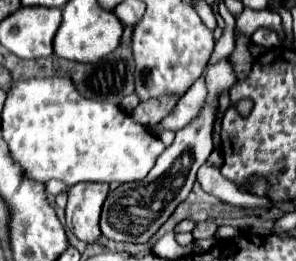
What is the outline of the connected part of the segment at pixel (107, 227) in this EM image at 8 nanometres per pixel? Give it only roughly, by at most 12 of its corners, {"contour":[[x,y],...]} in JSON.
{"contour":[[206,66],[202,114],[140,184],[108,194],[108,240],[146,244],[196,182],[212,152],[214,110],[236,74]]}

